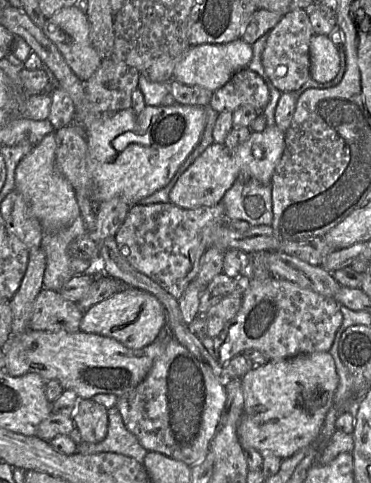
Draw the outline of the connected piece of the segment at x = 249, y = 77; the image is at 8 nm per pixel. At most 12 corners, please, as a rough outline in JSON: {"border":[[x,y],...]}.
{"border":[[247,68],[213,92],[218,113],[251,106],[257,116],[269,102],[262,77]]}

